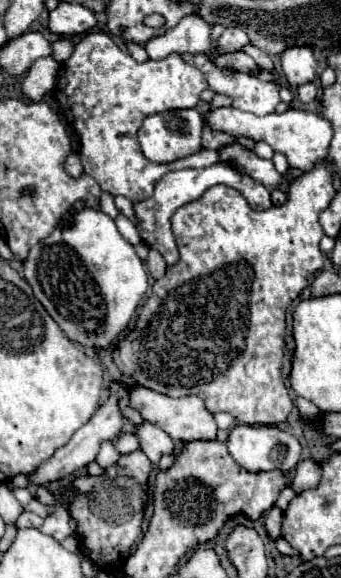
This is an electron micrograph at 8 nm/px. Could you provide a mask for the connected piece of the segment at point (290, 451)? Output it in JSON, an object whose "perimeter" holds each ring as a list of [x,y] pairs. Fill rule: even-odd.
{"perimeter":[[[245,424],[235,426],[229,432],[227,448],[235,464],[241,464],[241,468],[245,468],[247,472],[269,472],[269,470],[289,472],[301,460],[301,444],[297,442],[297,438],[279,430],[277,426],[245,426]],[[279,446],[281,446],[281,454],[279,454]]]}

